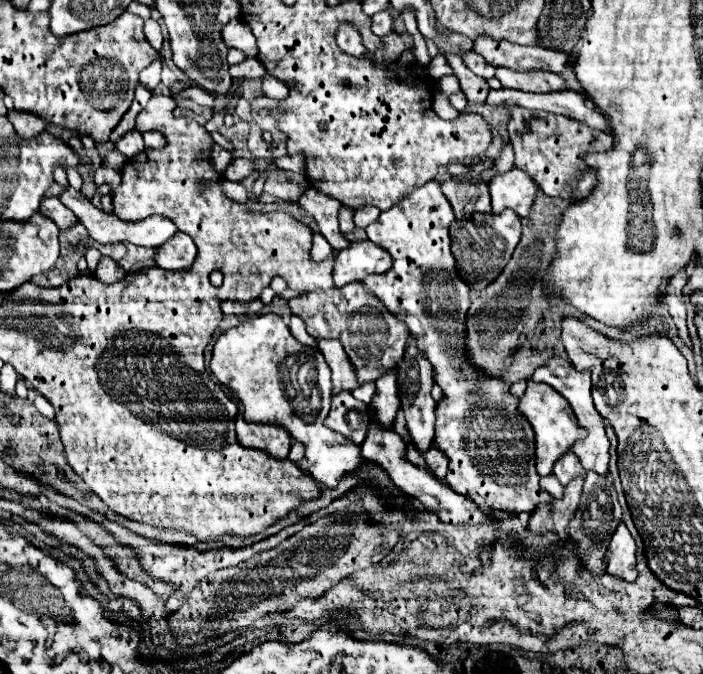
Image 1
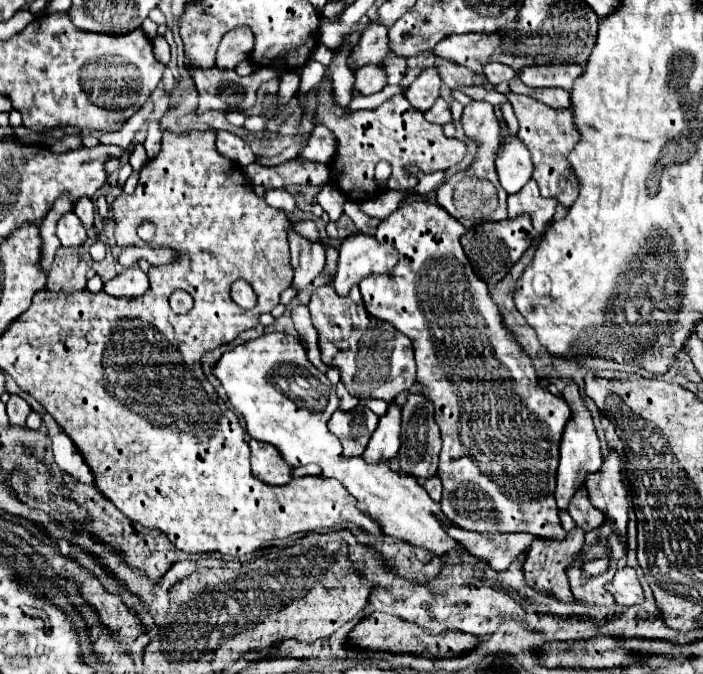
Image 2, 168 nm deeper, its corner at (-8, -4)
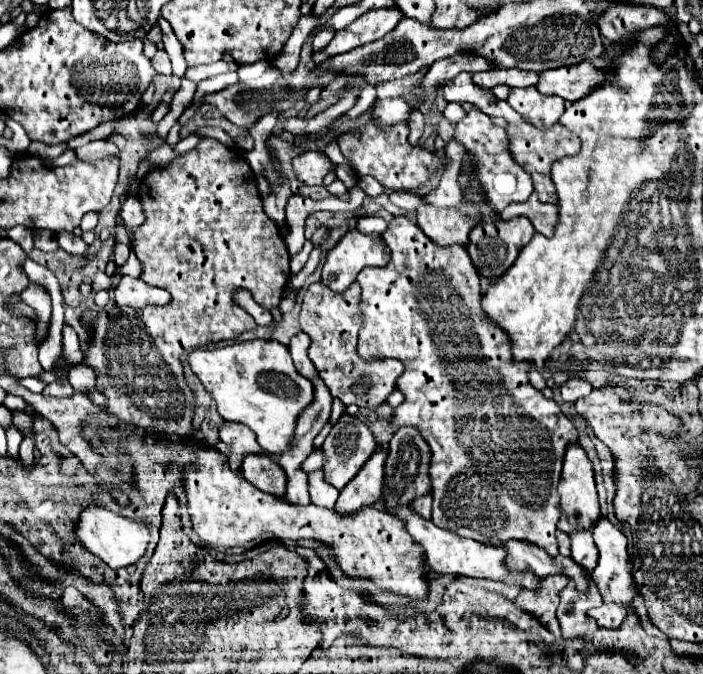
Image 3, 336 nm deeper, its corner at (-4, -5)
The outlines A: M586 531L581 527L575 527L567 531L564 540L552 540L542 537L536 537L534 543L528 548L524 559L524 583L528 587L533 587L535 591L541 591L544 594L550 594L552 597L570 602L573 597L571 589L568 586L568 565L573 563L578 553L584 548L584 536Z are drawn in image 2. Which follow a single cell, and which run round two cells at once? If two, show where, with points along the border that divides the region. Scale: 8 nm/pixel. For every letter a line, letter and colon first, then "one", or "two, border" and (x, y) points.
A: one

